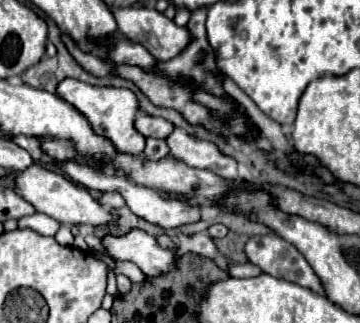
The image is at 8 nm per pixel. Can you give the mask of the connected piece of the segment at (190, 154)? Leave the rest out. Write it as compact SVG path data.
M175 127L173 133L165 139L169 145L169 157L195 167L195 169L209 169L223 179L237 177L237 163L231 157L219 153L219 149L209 141L197 141L187 135L183 129Z

